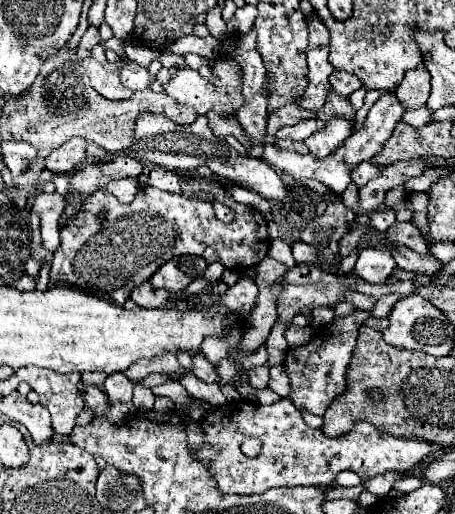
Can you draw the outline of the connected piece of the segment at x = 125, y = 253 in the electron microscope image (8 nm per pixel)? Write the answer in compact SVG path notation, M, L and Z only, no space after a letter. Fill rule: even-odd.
M190 178L190 182L184 184L184 192L182 194L172 194L172 192L164 192L158 190L154 186L140 186L136 200L132 204L120 204L110 192L106 190L98 190L92 196L86 196L84 206L80 210L80 214L60 230L60 248L54 252L52 258L52 268L50 268L50 280L54 284L58 282L66 282L72 286L78 286L86 292L98 294L102 298L110 298L114 300L118 306L122 306L132 288L136 284L146 282L166 260L180 256L180 254L196 254L202 256L208 264L212 262L220 262L224 264L224 268L230 270L244 270L250 266L256 266L260 260L266 258L268 254L268 226L264 216L258 210L252 210L246 204L234 202L232 196L226 192L226 188L220 182L210 182L204 178ZM198 190L208 190L214 194L214 202L222 202L224 206L234 210L234 224L224 224L216 218L216 214L212 214L212 202L198 202L192 200L190 194L198 192ZM106 210L108 218L104 224L98 222L98 212Z

